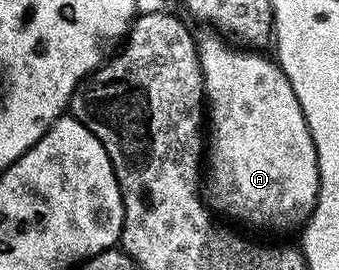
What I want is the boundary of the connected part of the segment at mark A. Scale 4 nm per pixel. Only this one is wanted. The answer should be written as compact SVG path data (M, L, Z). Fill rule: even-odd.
M221 36L201 39L198 42L198 59L202 69L204 98L208 103L208 162L210 158L210 175L204 178L204 194L208 199L211 211L219 215L227 214L238 222L247 222L250 226L279 226L282 230L294 230L305 227L310 221L310 213L318 203L318 157L310 129L306 123L304 112L300 108L300 100L296 100L296 92L292 92L292 84L288 76L284 76L282 67L273 57L265 58L265 53L255 52L250 48L239 48Z

